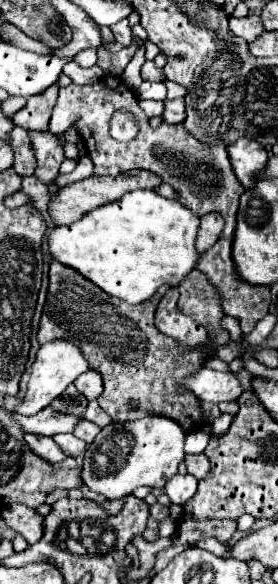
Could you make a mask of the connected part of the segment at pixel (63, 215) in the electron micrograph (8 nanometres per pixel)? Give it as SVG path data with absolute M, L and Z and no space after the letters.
M143 172L143 176L133 176L133 174L123 174L123 176L91 176L87 180L81 180L81 182L75 182L75 184L67 184L65 188L59 190L59 196L55 196L51 202L49 202L49 212L51 212L51 218L57 226L61 224L71 224L71 222L77 222L81 220L81 216L85 216L87 212L103 206L103 204L111 204L111 202L117 202L121 196L125 196L127 192L131 190L137 190L137 188L149 188L149 190L155 190L163 180L159 180L157 174L153 172Z

